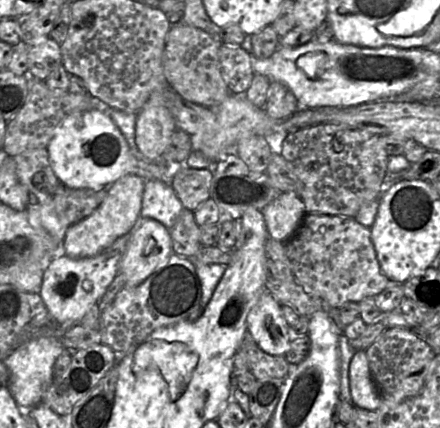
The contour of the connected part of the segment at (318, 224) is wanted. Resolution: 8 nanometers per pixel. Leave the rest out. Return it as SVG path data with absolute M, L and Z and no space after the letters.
M320 213L306 214L295 234L285 242L295 279L304 290L323 298L331 307L348 302L360 302L381 293L391 282L382 272L371 239L371 228L360 224L354 217Z

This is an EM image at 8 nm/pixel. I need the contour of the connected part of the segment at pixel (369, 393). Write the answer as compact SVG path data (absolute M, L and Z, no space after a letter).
M363 350L354 353L349 367L351 402L354 406L376 411L382 398L372 378L369 360Z

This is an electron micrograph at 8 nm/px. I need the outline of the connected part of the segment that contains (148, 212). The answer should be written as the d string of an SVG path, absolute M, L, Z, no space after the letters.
M157 179L145 180L141 219L154 219L170 230L183 209L181 201L170 184Z

